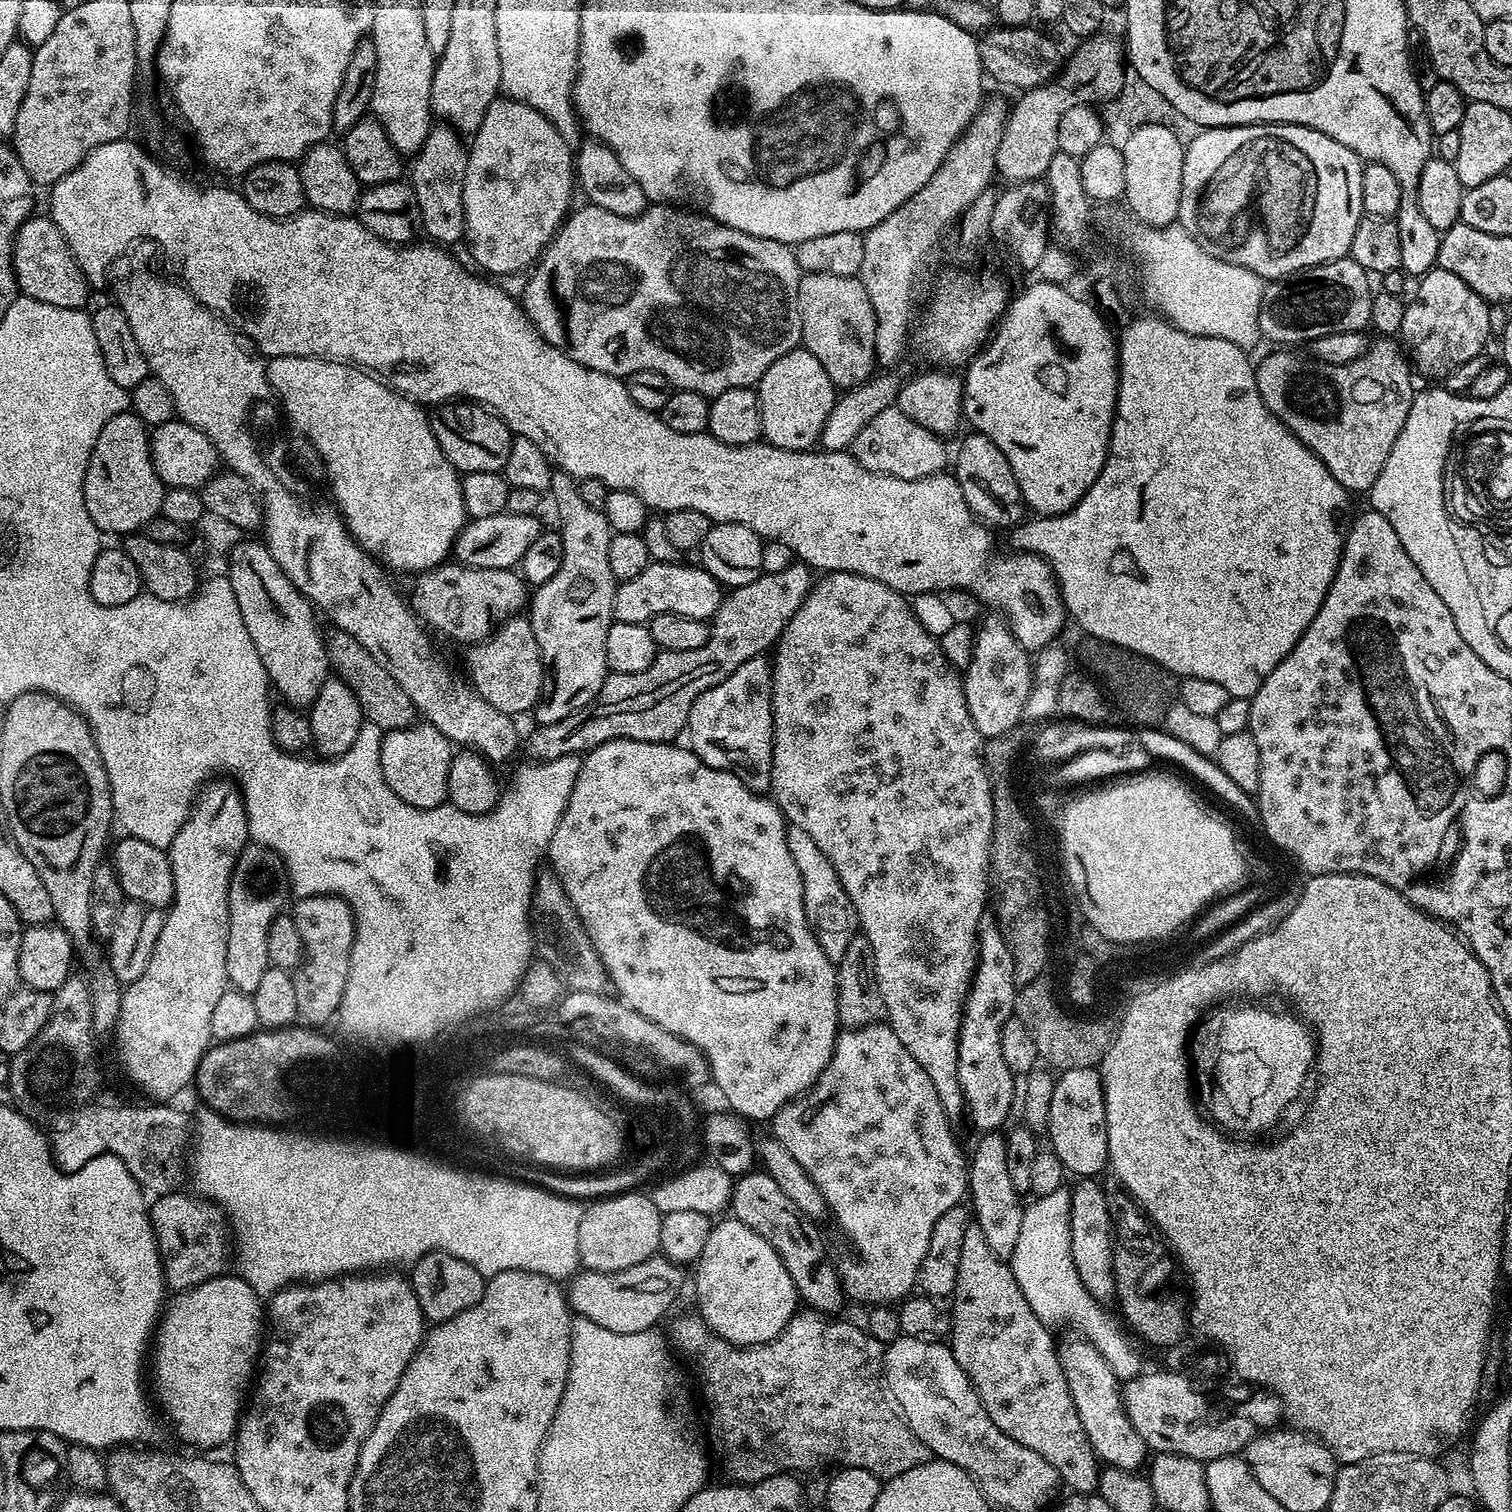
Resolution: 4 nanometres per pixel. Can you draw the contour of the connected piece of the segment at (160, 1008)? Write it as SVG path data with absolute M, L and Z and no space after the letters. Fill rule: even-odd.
M213 778L201 787L194 803L192 811L188 814L188 820L180 827L174 842L166 850L168 861L172 867L174 878L174 895L172 903L167 909L162 926L162 934L158 934L158 942L154 946L154 954L150 954L150 962L146 962L146 970L142 970L142 978L124 988L122 998L122 1010L118 1014L118 1022L114 1039L116 1039L116 1052L120 1055L120 1064L128 1075L128 1080L136 1088L141 1088L148 1095L147 1099L152 1102L168 1102L176 1096L184 1087L191 1085L196 1078L198 1062L204 1057L204 1051L213 1043L210 1034L210 1017L214 1014L214 1005L218 998L229 987L228 975L226 974L226 938L228 937L228 895L230 894L230 878L236 865L236 859L242 854L242 850L250 842L248 834L248 815L244 809L244 793L240 791L240 785L232 778Z

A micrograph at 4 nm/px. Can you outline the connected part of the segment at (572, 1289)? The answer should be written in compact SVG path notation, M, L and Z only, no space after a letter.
M662 1254L650 1257L638 1266L630 1266L617 1272L581 1271L572 1276L566 1288L568 1307L577 1317L594 1322L606 1330L614 1330L614 1334L638 1334L655 1329L656 1324L672 1308L672 1303L680 1296L680 1287L684 1284L685 1269L679 1264L673 1264Z

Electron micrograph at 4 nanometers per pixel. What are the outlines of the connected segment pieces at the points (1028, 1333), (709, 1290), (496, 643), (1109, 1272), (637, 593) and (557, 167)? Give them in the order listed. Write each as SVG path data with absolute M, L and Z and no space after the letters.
M974 1222L969 1223L966 1235L962 1237L962 1254L958 1258L958 1278L956 1279L956 1289L952 1291L950 1297L950 1303L952 1303L952 1308L950 1307L950 1347L953 1356L965 1374L968 1375L969 1382L973 1384L973 1390L977 1392L990 1421L1014 1442L1021 1443L1029 1450L1034 1450L1039 1457L1050 1462L1054 1466L1054 1470L1057 1471L1060 1483L1065 1489L1068 1487L1068 1490L1076 1494L1095 1493L1100 1481L1102 1464L1096 1459L1096 1452L1090 1446L1090 1438L1086 1438L1086 1430L1082 1430L1082 1418L1078 1418L1078 1410L1074 1410L1074 1398L1070 1398L1070 1386L1066 1386L1066 1374L1062 1370L1057 1341L1055 1339L1052 1341L1053 1333L1036 1317L1034 1310L1030 1310L1030 1302L1026 1302L1026 1294L1022 1294L1011 1267L1005 1263L1001 1256L994 1254L994 1250L990 1250L990 1245L986 1242L986 1234L982 1234L982 1230Z
M720 1218L710 1230L710 1238L706 1238L706 1247L696 1259L696 1304L698 1315L708 1323L709 1330L726 1342L738 1348L753 1348L755 1344L769 1344L778 1333L790 1322L790 1318L798 1311L796 1287L774 1246L762 1238L750 1226L738 1222L734 1218Z
M513 618L504 621L491 636L475 641L467 652L467 679L476 693L490 702L490 706L494 706L494 710L502 710L506 715L516 718L519 712L531 713L535 709L546 687L546 669L544 659L540 657L540 647L534 638L531 619Z
M1080 1178L1076 1185L1071 1185L1070 1258L1074 1258L1074 1270L1078 1270L1078 1278L1082 1278L1082 1286L1086 1286L1088 1293L1098 1302L1108 1302L1116 1294L1114 1216L1100 1182L1096 1178Z
M650 562L638 578L619 581L612 607L613 621L647 625L658 614L682 614L686 618L711 621L720 608L722 585L702 566L680 563Z
M497 98L490 110L486 110L482 126L471 140L466 182L462 186L466 245L472 251L473 258L485 268L483 271L493 272L488 273L493 277L508 276L511 272L522 271L523 268L531 269L573 207L573 149L566 146L562 134L558 134L558 130L534 106L507 98Z

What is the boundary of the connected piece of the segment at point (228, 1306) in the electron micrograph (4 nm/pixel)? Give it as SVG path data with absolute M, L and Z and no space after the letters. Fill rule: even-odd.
M238 1274L216 1276L173 1297L167 1301L150 1345L150 1388L155 1403L157 1400L164 1407L165 1418L186 1443L193 1444L196 1450L216 1448L235 1437L246 1408L244 1387L253 1383L262 1356L260 1335L266 1332L262 1297Z

